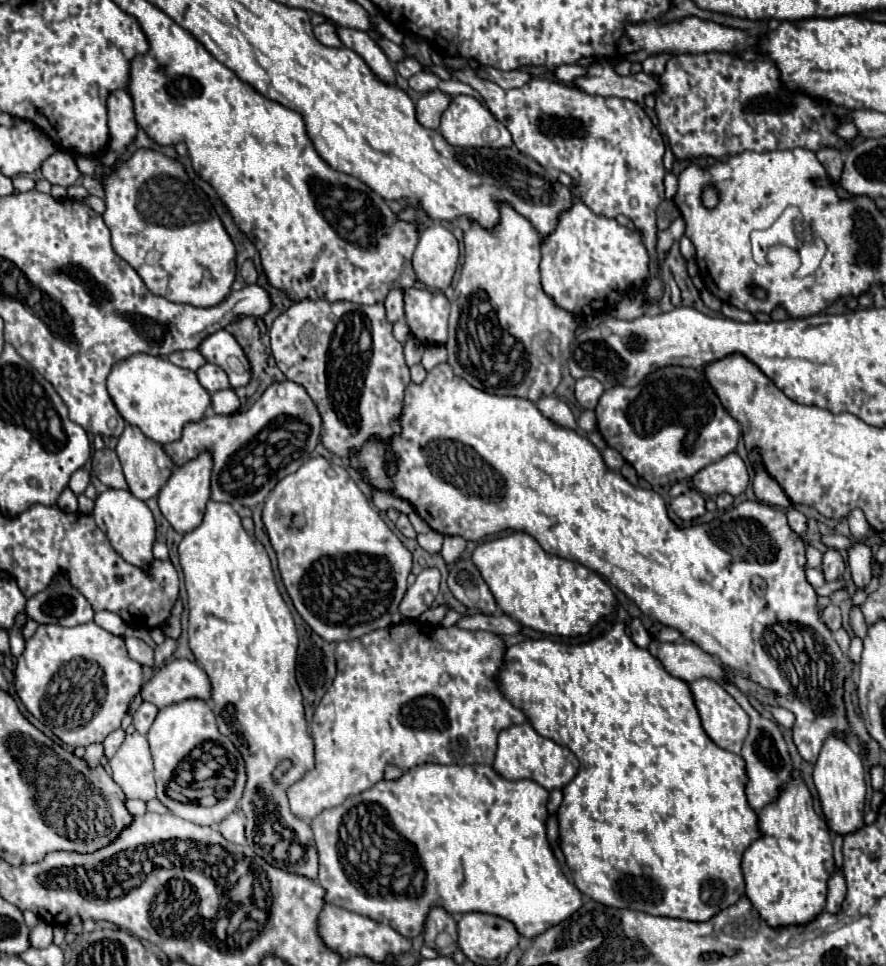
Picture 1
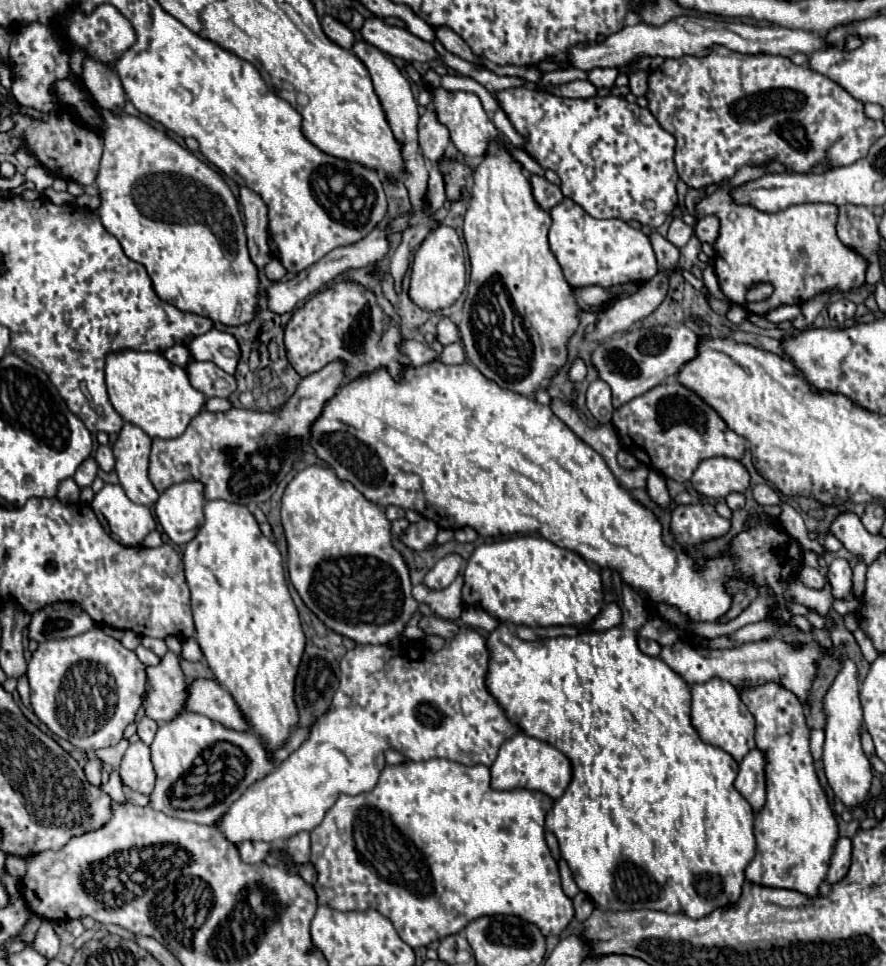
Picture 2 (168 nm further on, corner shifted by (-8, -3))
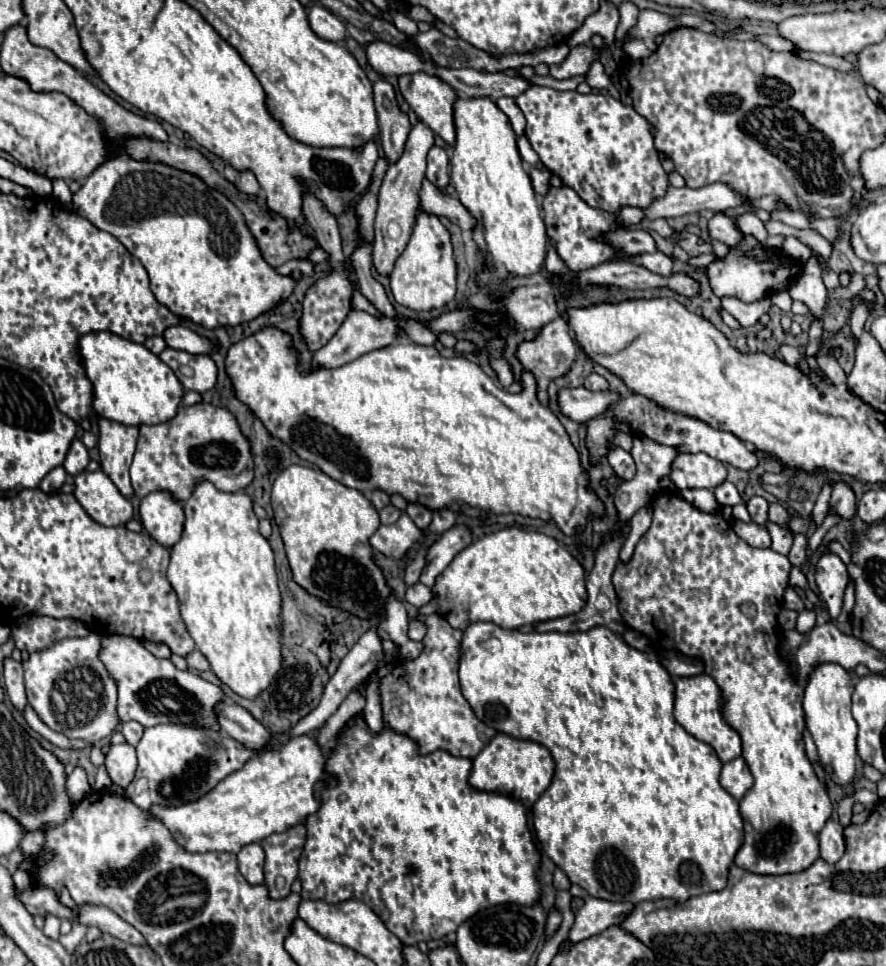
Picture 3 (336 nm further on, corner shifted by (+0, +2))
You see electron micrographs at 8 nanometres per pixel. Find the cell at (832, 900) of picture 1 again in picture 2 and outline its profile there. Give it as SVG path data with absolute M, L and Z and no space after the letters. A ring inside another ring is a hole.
M841 837L841 839L837 839L835 853L831 857L827 883L839 883L847 875L849 867L851 867L851 841Z

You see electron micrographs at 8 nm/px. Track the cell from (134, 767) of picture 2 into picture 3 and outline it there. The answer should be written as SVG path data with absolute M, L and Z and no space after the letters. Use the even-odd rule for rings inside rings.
M123 742L119 746L111 746L109 752L105 754L105 768L107 768L107 774L113 784L127 788L137 770L135 748L127 742Z

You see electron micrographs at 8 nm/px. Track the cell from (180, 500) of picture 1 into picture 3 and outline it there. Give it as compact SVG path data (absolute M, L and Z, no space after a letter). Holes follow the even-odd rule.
M151 492L139 504L139 520L145 532L165 548L171 548L183 532L183 506L167 492Z

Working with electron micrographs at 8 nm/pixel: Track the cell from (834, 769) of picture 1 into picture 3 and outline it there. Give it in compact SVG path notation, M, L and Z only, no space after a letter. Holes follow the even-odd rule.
M819 664L807 678L805 686L805 698L803 698L803 710L805 710L805 722L807 730L811 732L811 738L817 746L821 764L825 766L825 772L831 776L835 784L849 784L855 776L857 768L857 722L851 716L851 694L853 694L853 680L845 668L839 664Z

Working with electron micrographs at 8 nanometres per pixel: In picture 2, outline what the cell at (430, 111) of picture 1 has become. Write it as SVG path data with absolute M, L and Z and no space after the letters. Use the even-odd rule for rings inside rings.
M429 107L419 117L419 147L425 159L429 159L431 163L441 159L445 149L449 147L449 141L449 129L443 123L439 123L435 109Z

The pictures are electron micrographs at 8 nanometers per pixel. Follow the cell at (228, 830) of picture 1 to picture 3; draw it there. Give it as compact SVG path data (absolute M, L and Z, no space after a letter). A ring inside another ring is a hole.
M257 842L243 846L243 850L237 854L239 872L249 884L263 884L263 858L263 848Z

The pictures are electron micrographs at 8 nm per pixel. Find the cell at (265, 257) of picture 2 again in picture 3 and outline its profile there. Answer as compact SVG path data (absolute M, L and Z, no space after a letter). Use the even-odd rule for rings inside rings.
M227 164L225 170L223 170L223 176L225 176L231 184L235 184L237 190L241 190L241 192L245 192L245 194L251 194L251 196L259 196L259 194L261 194L259 182L255 180L255 174L249 172L249 170L239 172L239 170L235 170L231 164Z

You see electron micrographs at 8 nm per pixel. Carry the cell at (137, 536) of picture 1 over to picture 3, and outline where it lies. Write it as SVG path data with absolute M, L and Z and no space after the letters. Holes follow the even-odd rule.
M103 470L87 472L73 476L73 496L81 508L103 526L121 526L133 518L131 502L121 496L117 486Z

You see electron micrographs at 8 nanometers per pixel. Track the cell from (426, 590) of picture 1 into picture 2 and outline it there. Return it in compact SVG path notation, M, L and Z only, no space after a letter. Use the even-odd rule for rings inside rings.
M447 555L443 557L441 561L437 561L437 565L425 575L425 585L433 591L439 591L439 589L445 589L453 583L455 575L459 573L461 569L461 563L463 559L459 555Z

